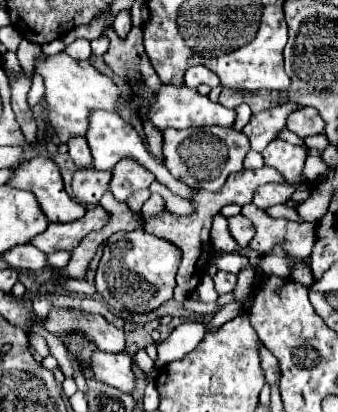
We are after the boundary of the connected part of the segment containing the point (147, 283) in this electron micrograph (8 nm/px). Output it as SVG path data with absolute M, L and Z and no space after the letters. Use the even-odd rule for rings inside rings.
M138 227L134 231L120 231L120 233L114 233L108 241L106 241L106 247L104 247L104 255L100 259L100 265L98 265L98 271L96 271L96 293L114 309L114 311L124 311L128 309L130 313L150 313L154 309L158 309L160 305L164 305L166 301L172 299L172 293L174 293L174 283L176 283L176 271L178 271L178 259L180 259L180 251L178 247L174 247L170 241L164 241L164 239L158 239L156 235L150 235L144 231L144 227ZM112 261L122 261L124 269L130 271L130 281L128 281L128 291L106 291L104 289L104 273L108 269L108 265Z

